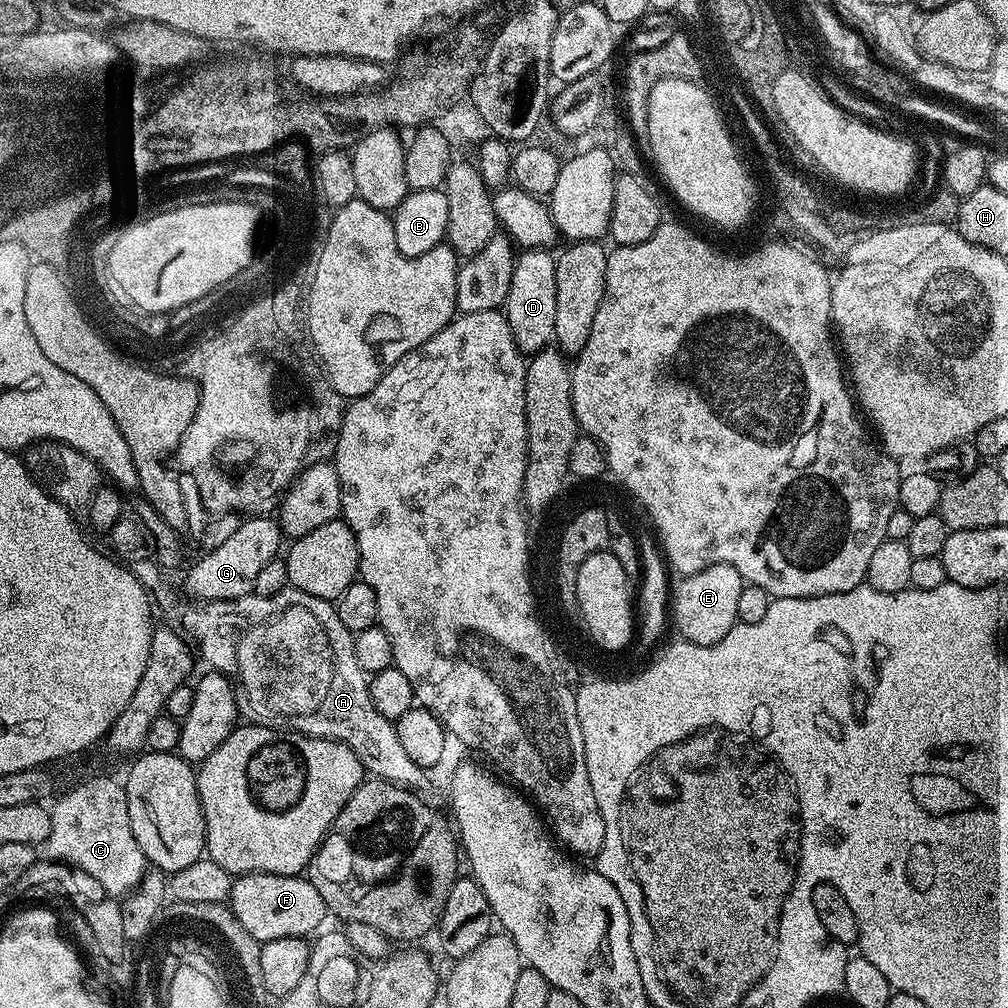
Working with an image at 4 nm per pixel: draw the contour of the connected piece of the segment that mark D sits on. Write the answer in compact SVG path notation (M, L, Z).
M525 249L516 257L504 313L511 333L514 334L515 344L525 354L540 352L553 341L556 313L555 266L555 257L547 249Z

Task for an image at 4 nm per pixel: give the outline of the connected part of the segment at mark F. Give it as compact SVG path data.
M248 872L245 876L235 877L230 907L242 922L242 930L259 942L274 938L311 937L324 916L329 915L326 902L322 902L322 894L318 894L303 875L279 876L269 872Z

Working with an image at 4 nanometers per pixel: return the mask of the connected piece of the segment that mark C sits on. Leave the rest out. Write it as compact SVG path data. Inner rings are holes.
M92 776L81 782L77 788L69 790L65 796L55 797L56 805L51 805L50 838L42 845L47 859L71 864L78 870L86 870L97 882L102 882L102 890L112 898L123 898L136 887L146 871L146 861L142 854L142 846L138 846L138 838L134 838L134 830L130 826L130 810L123 783L112 776Z

